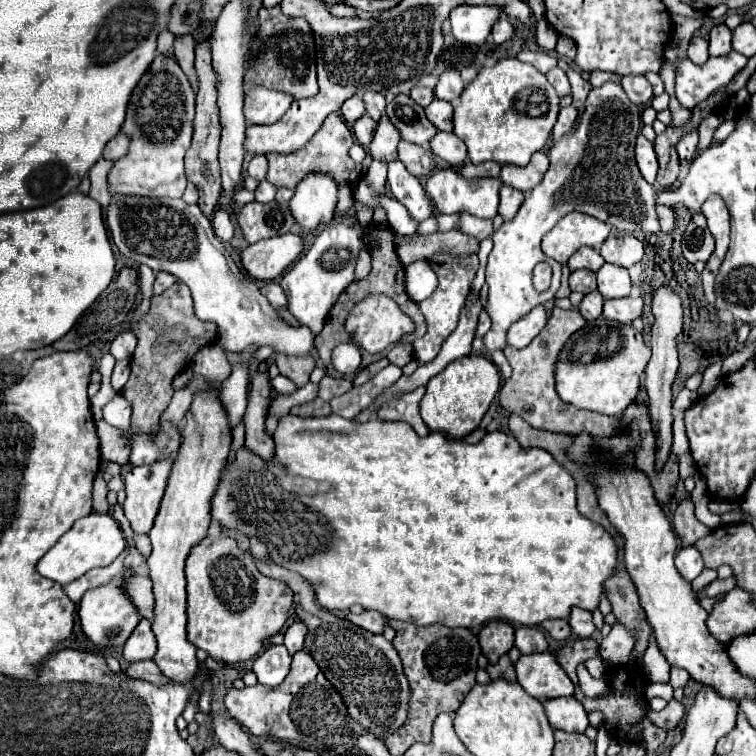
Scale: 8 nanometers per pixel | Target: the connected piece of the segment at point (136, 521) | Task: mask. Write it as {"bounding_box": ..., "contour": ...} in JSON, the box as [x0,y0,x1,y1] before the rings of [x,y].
{"bounding_box":[123,462,171,534],"contour":[[[157,462],[157,466],[133,466],[125,476],[127,498],[123,502],[125,518],[131,522],[133,532],[147,534],[159,512],[159,502],[167,488],[171,474],[169,462]]]}

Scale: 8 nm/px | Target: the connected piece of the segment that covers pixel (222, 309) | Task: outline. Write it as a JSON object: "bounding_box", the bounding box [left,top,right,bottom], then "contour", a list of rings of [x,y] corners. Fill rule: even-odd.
{"bounding_box":[107,194,313,356],"contour":[[[115,194],[111,196],[111,202],[107,206],[107,226],[111,230],[111,238],[117,246],[117,250],[137,262],[149,266],[153,272],[169,272],[181,282],[185,282],[193,294],[195,300],[195,314],[201,320],[215,322],[219,326],[217,344],[223,350],[229,352],[241,352],[247,346],[271,346],[277,354],[285,356],[301,356],[309,354],[313,350],[313,332],[307,326],[289,326],[285,320],[277,316],[277,312],[271,308],[271,304],[265,300],[265,296],[259,292],[259,288],[247,278],[233,262],[229,268],[225,250],[221,248],[217,236],[213,234],[209,218],[203,216],[197,204],[185,204],[183,200],[171,200],[171,198],[145,198],[145,196],[123,196]]]}

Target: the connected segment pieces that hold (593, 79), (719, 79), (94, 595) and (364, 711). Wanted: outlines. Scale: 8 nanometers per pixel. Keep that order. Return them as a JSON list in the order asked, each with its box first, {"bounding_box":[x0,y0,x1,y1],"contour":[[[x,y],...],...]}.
[{"bounding_box":[589,72,621,87],"contour":[[[591,72],[589,78],[589,82],[591,82],[593,87],[600,87],[603,85],[603,82],[609,82],[609,80],[620,83],[621,76],[613,74],[613,72]]]},{"bounding_box":[663,38,747,112],"contour":[[[677,38],[671,40],[671,48],[665,50],[663,58],[665,58],[665,62],[669,62],[669,64],[675,66],[675,80],[677,80],[675,92],[677,92],[677,100],[679,100],[679,104],[681,104],[683,108],[687,108],[689,112],[693,112],[693,110],[695,110],[701,102],[705,102],[711,94],[715,94],[717,90],[725,88],[725,86],[731,82],[731,78],[733,78],[741,68],[745,68],[745,64],[747,64],[747,58],[745,58],[743,54],[737,54],[735,50],[731,50],[731,52],[725,54],[725,56],[709,58],[705,64],[697,66],[697,64],[689,62],[689,58],[679,58],[679,40],[677,40]]]},{"bounding_box":[79,570,139,648],"contour":[[[131,570],[123,572],[117,578],[113,578],[105,586],[99,586],[99,588],[93,588],[93,590],[85,592],[85,596],[81,598],[81,604],[79,604],[79,624],[81,624],[81,630],[87,636],[87,640],[91,644],[99,646],[99,648],[103,648],[103,646],[121,646],[129,638],[129,634],[133,632],[133,628],[139,622],[137,610],[133,610],[133,606],[129,606],[129,600],[125,598],[125,594],[121,590],[121,582],[129,574],[131,574]]]},{"bounding_box":[255,562,409,736],"contour":[[[255,562],[261,574],[283,580],[293,590],[295,614],[301,622],[305,622],[309,630],[305,636],[305,652],[311,650],[311,656],[315,658],[323,674],[343,696],[349,714],[355,716],[363,726],[367,726],[373,736],[385,736],[389,734],[389,730],[397,730],[397,726],[405,722],[405,714],[409,708],[409,684],[403,674],[401,658],[393,644],[387,642],[381,634],[369,634],[367,630],[353,626],[349,620],[323,610],[315,602],[315,592],[311,584],[297,572],[277,566],[275,562]]]}]

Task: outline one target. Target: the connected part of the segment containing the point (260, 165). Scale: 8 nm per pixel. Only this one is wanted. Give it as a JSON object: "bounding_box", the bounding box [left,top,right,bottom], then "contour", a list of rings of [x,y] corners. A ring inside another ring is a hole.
{"bounding_box":[247,156,267,180],"contour":[[[253,156],[249,166],[247,166],[247,174],[253,176],[255,180],[265,180],[265,174],[267,174],[267,158],[265,156]]]}

